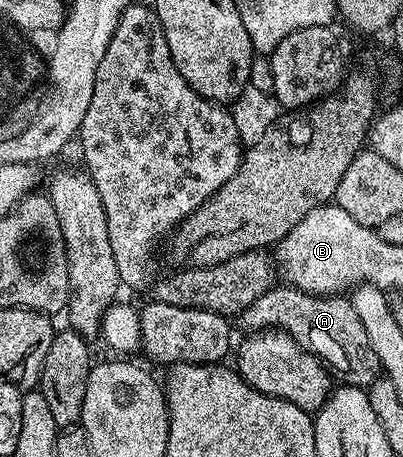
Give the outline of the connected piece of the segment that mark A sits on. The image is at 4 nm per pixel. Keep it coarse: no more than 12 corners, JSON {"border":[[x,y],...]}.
{"border":[[275,285],[240,311],[367,389],[382,374],[352,298]]}

